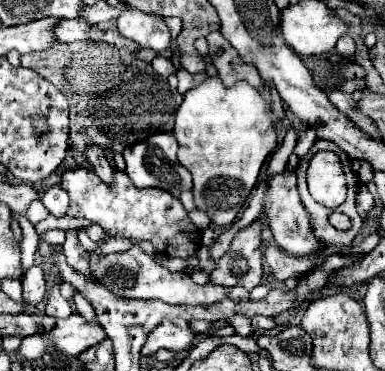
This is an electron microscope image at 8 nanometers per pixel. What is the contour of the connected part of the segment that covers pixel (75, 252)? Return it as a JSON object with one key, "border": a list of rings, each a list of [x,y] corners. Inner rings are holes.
{"border":[[[66,231],[66,243],[62,245],[64,247],[64,257],[66,257],[66,263],[80,275],[84,275],[88,281],[92,279],[92,273],[90,273],[90,253],[84,251],[78,243],[78,231]]]}

